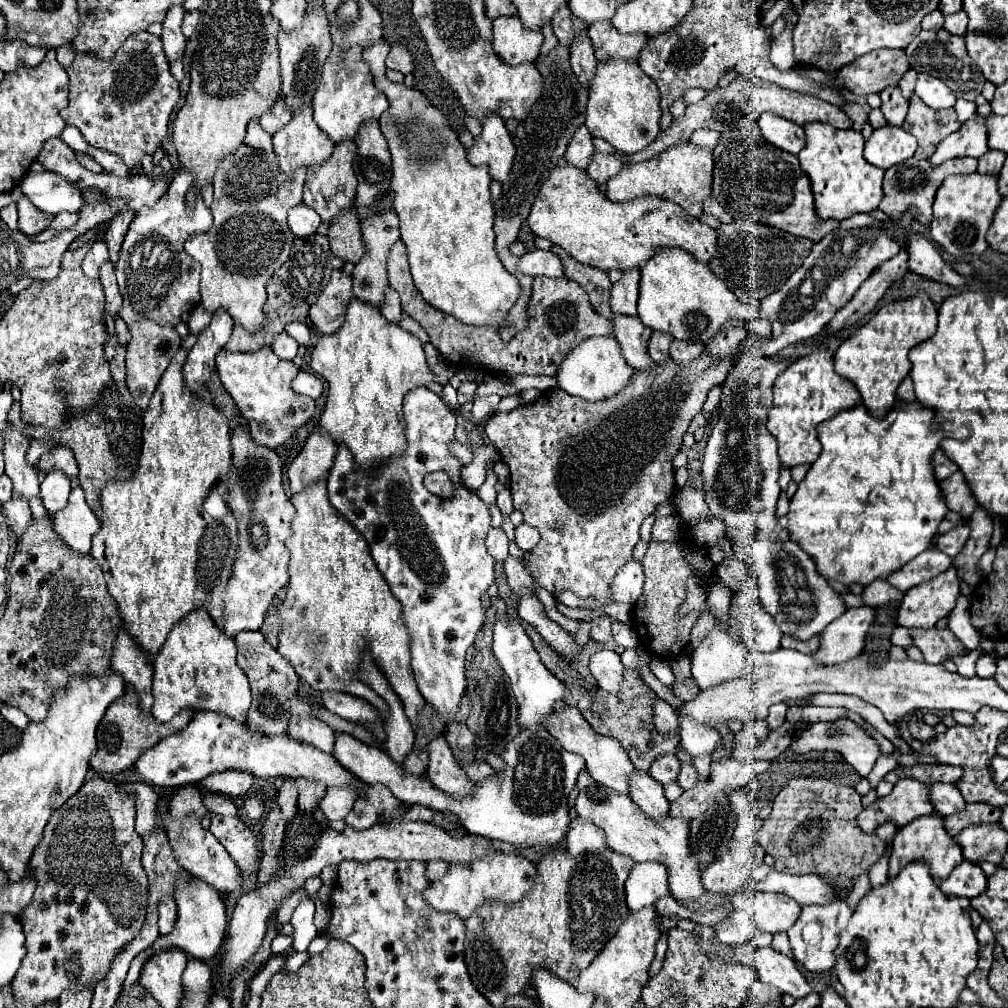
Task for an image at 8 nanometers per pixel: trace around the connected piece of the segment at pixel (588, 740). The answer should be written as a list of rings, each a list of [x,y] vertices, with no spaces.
[[[564,707],[562,711],[552,711],[550,713],[550,723],[546,723],[544,727],[566,751],[576,753],[580,757],[584,757],[586,761],[586,771],[590,771],[590,777],[604,785],[610,787],[618,793],[628,793],[628,775],[634,771],[634,765],[630,763],[626,751],[622,749],[622,745],[616,739],[610,737],[602,737],[598,735],[582,717],[582,713],[576,707]]]

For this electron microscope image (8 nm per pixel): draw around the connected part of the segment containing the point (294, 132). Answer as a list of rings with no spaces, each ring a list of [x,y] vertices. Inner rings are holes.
[[[312,105],[294,111],[292,119],[282,131],[274,133],[274,151],[282,171],[294,171],[302,165],[310,167],[330,157],[334,149],[332,139],[318,129],[312,119]]]

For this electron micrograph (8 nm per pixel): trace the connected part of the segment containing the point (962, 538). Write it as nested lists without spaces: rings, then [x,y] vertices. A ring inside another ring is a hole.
[[[962,519],[958,523],[958,527],[954,527],[952,531],[948,531],[944,535],[938,535],[938,549],[950,557],[956,557],[962,551],[962,547],[966,545],[968,537],[970,537],[970,525],[966,519]]]

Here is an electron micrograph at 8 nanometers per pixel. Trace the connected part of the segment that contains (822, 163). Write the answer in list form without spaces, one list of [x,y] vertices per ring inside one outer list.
[[[806,123],[806,145],[798,153],[802,169],[812,181],[816,211],[822,219],[848,219],[856,213],[868,213],[882,201],[884,169],[870,165],[864,155],[864,137],[854,129],[836,129],[828,123]]]

